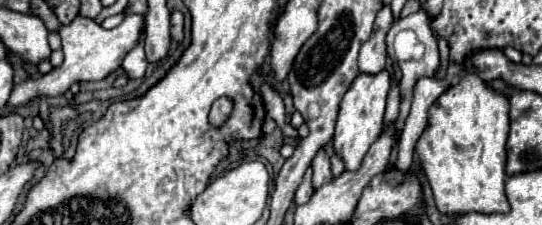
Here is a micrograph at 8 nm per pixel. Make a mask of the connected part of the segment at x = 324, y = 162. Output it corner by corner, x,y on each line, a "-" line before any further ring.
320,149
316,153
316,157
312,159
312,169
314,169
314,177
312,177
312,183
314,183
314,189
322,187
324,183
328,183
328,179
332,179
332,165
330,165
330,157
326,155
324,149

